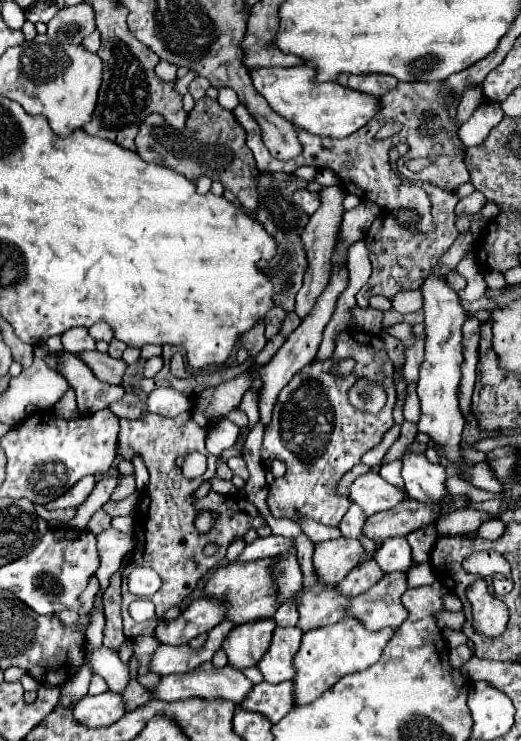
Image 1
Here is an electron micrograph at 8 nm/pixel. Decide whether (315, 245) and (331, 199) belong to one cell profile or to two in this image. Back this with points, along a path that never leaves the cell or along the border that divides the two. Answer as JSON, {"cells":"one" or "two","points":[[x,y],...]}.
{"cells":"one","points":[[323,224]]}

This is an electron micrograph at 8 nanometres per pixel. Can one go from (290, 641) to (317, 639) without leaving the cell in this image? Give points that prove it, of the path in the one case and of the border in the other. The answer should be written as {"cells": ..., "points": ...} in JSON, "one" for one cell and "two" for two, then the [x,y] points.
{"cells":"two","points":[[292,681],[292,678],[295,674],[293,661],[296,652],[298,652],[298,650],[300,649],[302,636],[305,633]]}

